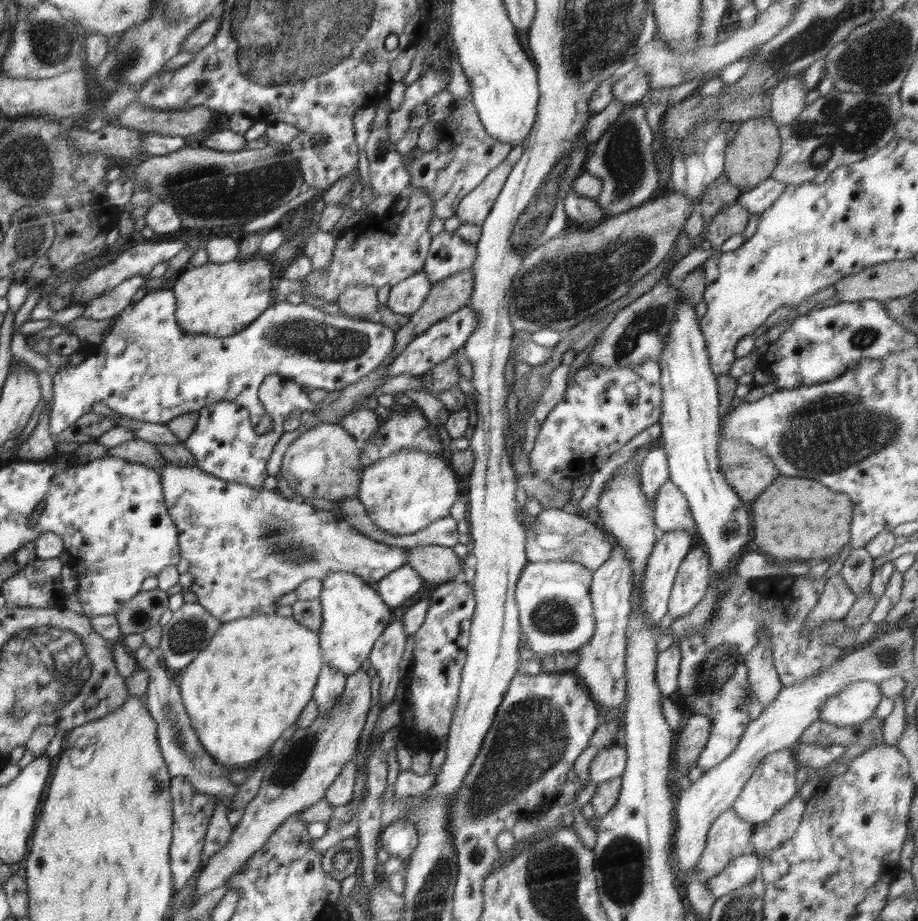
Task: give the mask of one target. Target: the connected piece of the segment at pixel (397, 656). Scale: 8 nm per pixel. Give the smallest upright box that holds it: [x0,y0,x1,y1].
[367,619,408,713]

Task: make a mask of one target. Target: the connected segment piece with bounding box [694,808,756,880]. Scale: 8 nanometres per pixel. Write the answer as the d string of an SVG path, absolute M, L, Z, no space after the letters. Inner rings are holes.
M732 809L722 812L720 816L712 823L710 830L708 831L706 848L696 864L695 870L698 869L702 876L710 880L717 876L728 866L731 860L734 860L737 856L743 854L746 846L750 845L750 838L752 838L753 828L756 824L744 821L742 817L736 814L736 811Z

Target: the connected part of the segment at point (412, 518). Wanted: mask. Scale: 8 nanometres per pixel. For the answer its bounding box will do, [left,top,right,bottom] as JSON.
[357,449,461,536]

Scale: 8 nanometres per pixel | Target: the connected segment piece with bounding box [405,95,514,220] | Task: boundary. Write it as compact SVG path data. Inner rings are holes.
M471 95L462 101L452 101L452 114L445 120L447 126L439 127L436 148L422 151L417 147L410 151L410 163L406 170L410 174L410 188L428 192L434 202L434 217L449 219L455 216L458 203L482 183L490 170L494 170L508 156L514 143L506 143L486 133L474 109Z

